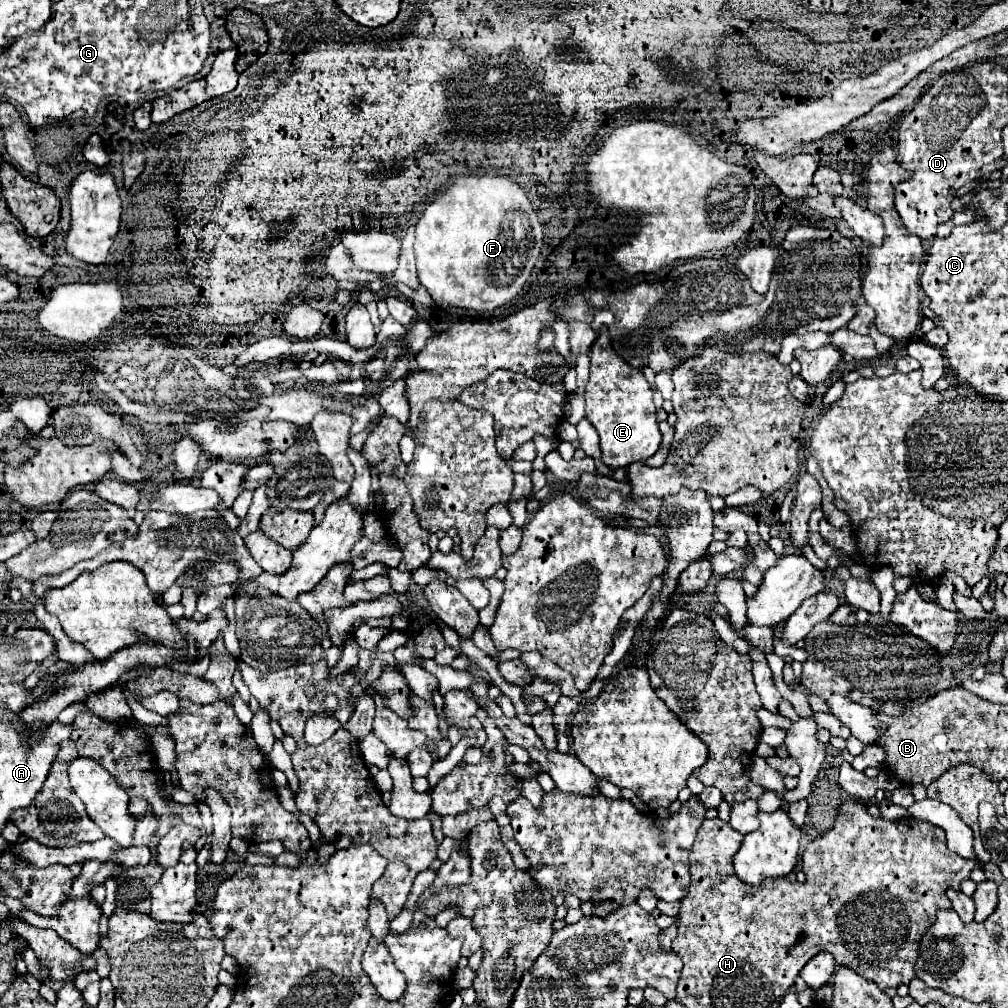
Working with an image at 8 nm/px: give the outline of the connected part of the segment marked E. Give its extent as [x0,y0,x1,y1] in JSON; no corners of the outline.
[584,326,660,468]

